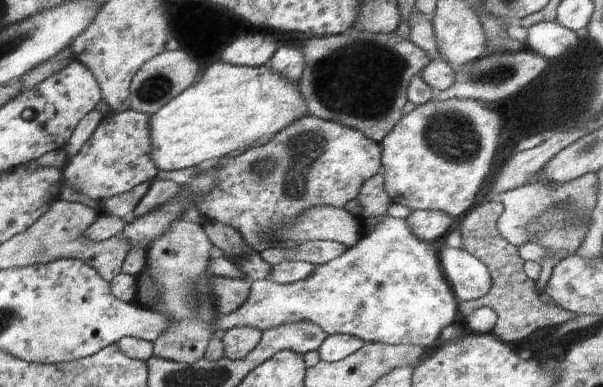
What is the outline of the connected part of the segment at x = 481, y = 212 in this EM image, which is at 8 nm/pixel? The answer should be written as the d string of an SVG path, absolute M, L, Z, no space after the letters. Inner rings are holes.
M492 198L476 206L459 224L463 249L487 266L493 285L483 297L475 301L460 301L457 303L457 308L464 316L479 306L492 308L497 314L497 323L491 330L492 334L496 335L498 340L503 343L512 345L530 338L536 330L559 327L560 324L572 320L576 315L573 312L565 311L562 307L548 306L541 302L535 281L526 277L526 273L522 269L525 260L520 258L518 249L501 237L498 232L497 220L502 211L503 204Z

